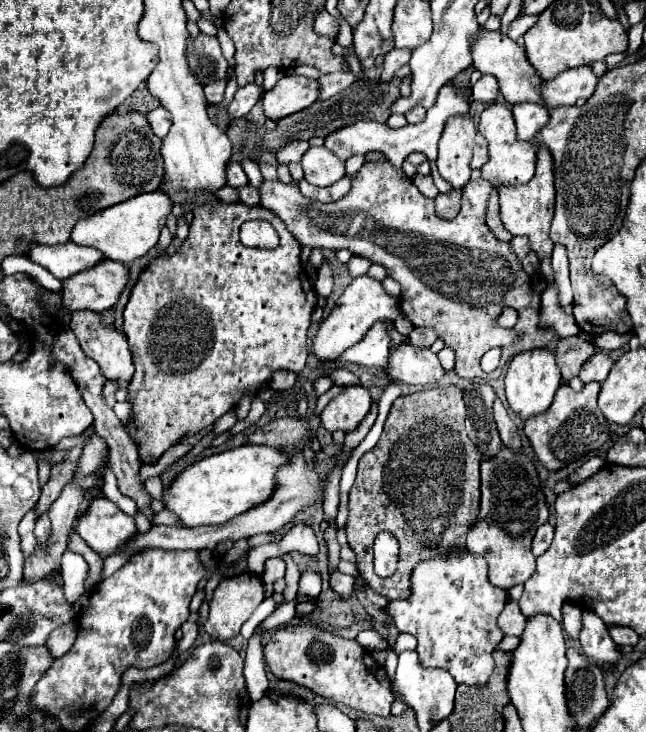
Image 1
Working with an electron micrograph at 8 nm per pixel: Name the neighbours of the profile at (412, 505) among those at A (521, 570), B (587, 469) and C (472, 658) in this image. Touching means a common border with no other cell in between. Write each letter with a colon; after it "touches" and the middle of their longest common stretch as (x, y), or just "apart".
A: touches (478, 503)
B: apart
C: touches (420, 561)

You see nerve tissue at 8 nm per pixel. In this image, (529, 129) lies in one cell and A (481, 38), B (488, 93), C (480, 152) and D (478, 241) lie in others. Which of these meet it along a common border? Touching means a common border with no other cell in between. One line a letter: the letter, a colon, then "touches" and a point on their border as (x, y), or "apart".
A: touches (528, 101)
B: apart
C: apart
D: apart

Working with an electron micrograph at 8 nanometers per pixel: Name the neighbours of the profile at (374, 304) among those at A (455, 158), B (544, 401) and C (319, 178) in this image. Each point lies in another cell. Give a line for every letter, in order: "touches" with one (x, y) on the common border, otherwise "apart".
A: apart
B: apart
C: apart

